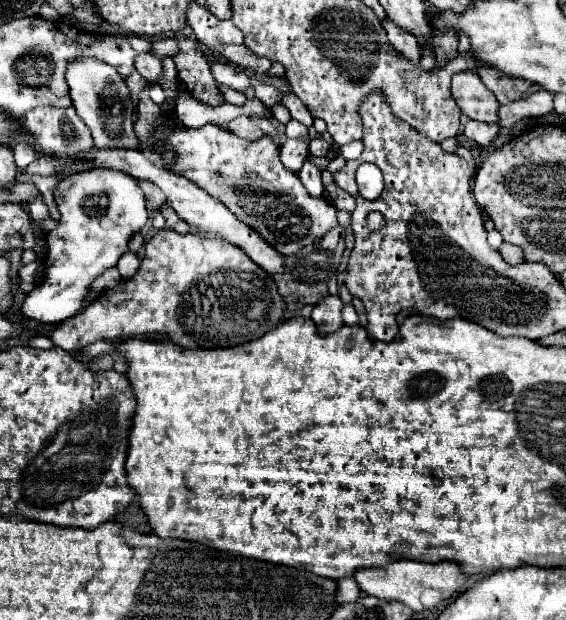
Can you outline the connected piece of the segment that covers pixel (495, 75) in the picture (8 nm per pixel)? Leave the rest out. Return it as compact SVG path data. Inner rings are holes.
M477 68L477 74L483 80L483 84L495 94L499 104L509 104L509 102L521 98L513 88L513 78L511 76L501 74L495 68Z

